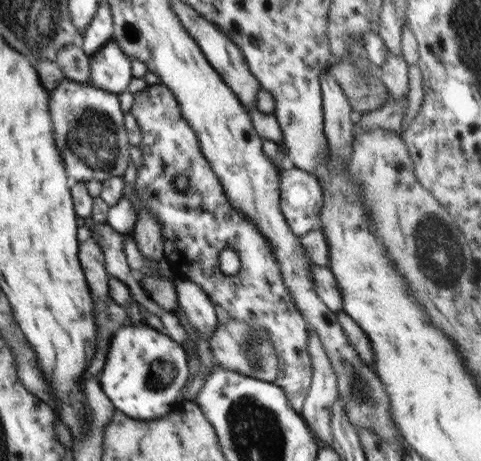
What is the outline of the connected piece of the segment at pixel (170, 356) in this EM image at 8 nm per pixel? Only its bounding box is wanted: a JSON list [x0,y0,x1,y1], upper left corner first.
[100,323,189,421]

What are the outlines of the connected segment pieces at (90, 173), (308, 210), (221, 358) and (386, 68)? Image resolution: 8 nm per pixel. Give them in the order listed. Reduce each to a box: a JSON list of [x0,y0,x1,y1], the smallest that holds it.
[[49,79,130,183],[280,166,323,237],[209,316,280,383],[381,50,408,101]]

